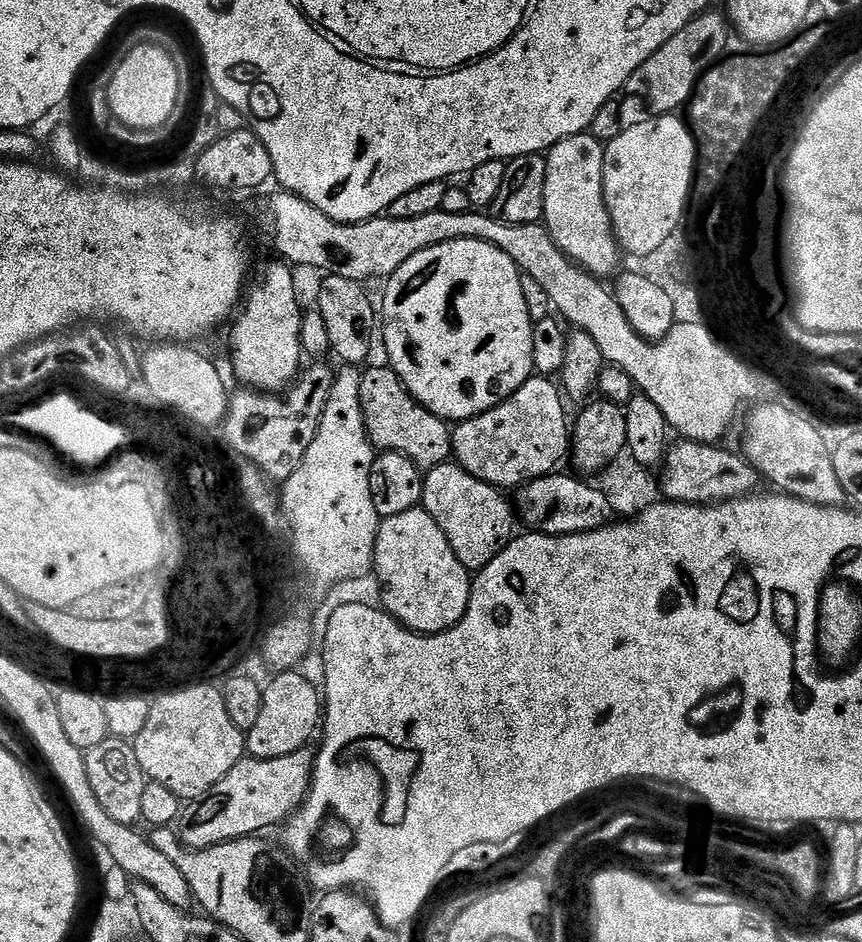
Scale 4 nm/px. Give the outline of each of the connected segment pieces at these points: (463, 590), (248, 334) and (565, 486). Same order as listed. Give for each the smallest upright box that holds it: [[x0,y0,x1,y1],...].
[[372,506,473,636],[231,263,305,394],[523,472,615,536]]

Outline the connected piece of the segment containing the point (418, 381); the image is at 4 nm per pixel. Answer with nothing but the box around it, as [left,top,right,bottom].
[382,240,534,422]

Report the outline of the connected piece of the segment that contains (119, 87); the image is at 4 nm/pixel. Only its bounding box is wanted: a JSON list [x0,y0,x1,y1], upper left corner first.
[106,44,182,130]

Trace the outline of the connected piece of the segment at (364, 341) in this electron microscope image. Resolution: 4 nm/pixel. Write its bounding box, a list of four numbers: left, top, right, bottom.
[316,275,378,367]

